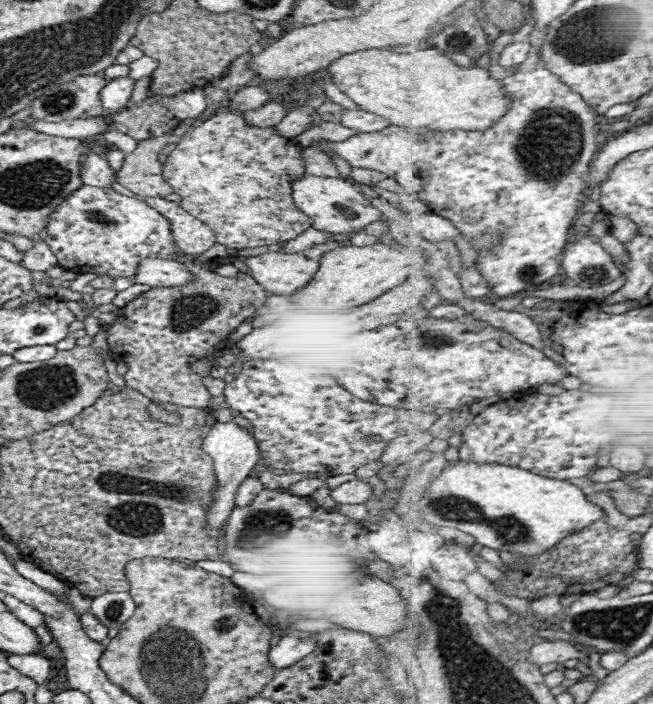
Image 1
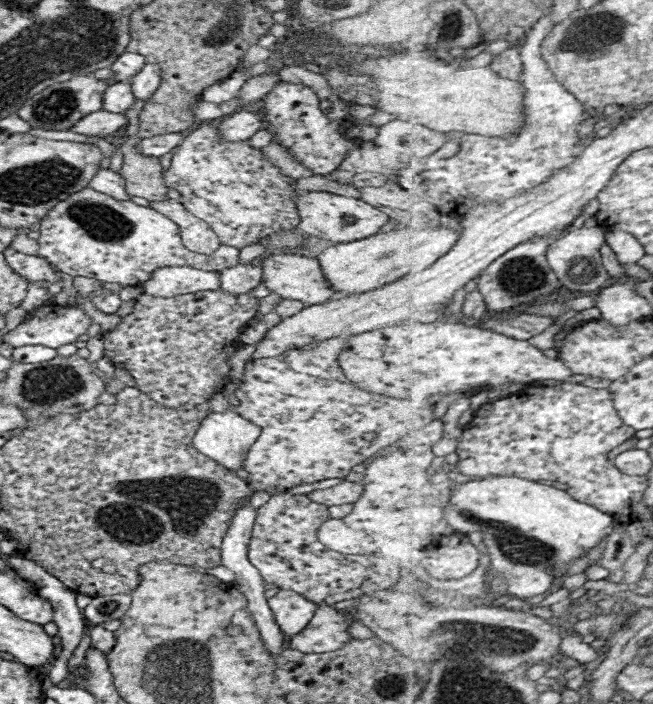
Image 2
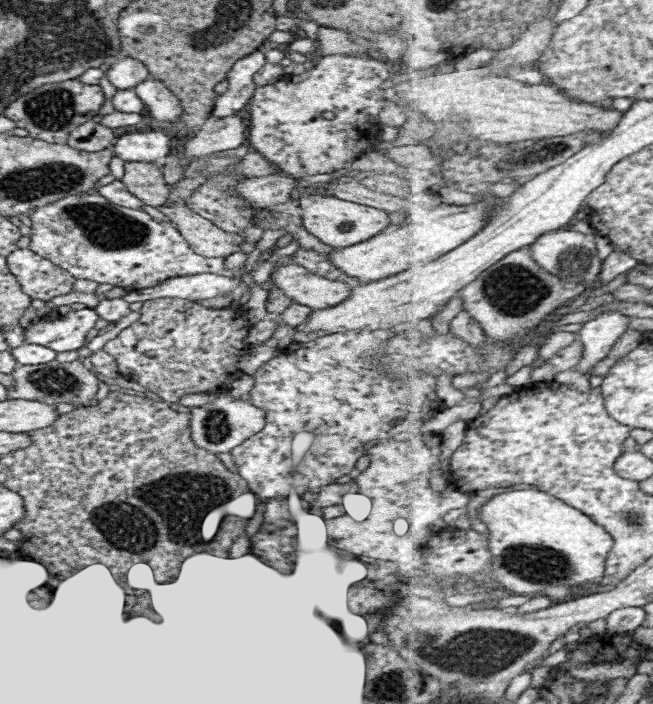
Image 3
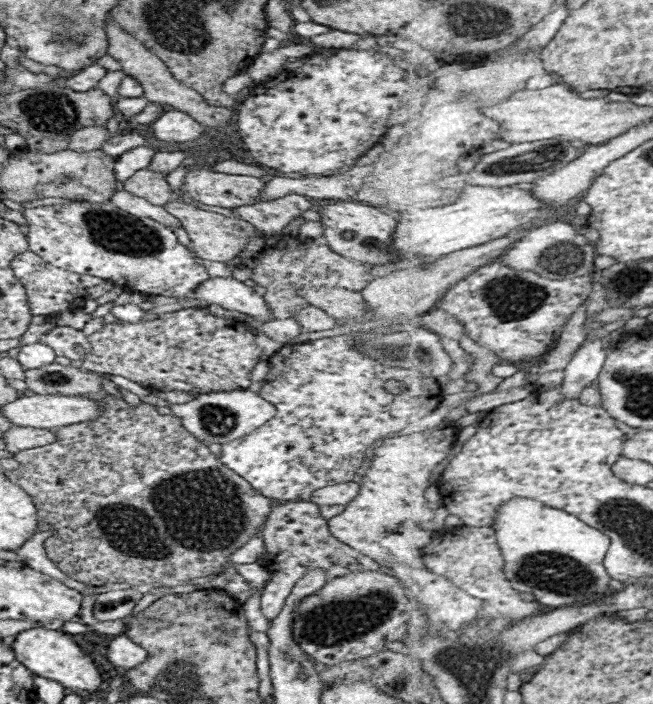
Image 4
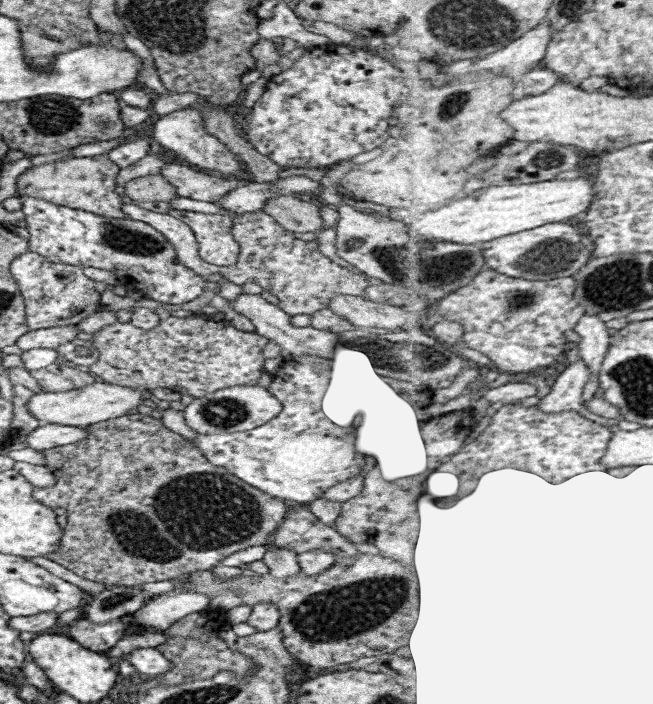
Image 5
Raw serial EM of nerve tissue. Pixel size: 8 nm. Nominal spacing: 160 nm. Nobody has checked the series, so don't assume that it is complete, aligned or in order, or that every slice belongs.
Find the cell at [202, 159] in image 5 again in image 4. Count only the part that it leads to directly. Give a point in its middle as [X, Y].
[172, 126]

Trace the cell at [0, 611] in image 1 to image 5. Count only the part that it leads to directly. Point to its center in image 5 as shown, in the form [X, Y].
[88, 677]

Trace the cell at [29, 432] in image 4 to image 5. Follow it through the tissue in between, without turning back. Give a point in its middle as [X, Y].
[47, 437]

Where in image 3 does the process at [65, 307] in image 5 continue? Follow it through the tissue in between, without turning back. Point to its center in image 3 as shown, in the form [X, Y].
[41, 281]

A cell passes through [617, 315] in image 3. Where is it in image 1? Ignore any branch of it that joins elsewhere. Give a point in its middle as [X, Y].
[639, 276]

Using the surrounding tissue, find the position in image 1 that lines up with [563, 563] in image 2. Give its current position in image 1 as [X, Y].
[563, 563]

